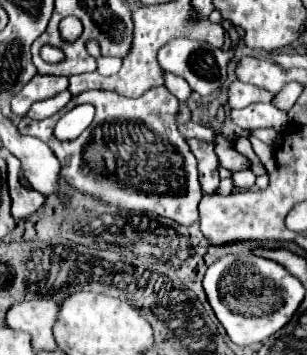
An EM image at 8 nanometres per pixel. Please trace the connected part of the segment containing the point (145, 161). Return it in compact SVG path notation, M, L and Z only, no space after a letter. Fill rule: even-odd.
M154 87L138 99L122 97L114 91L84 91L66 103L56 115L34 121L22 117L18 131L22 135L40 137L50 145L62 165L62 177L76 191L92 195L94 199L112 207L124 207L126 199L144 197L144 209L160 217L172 219L180 225L192 225L198 221L198 203L202 199L202 187L198 181L198 161L190 151L184 137L176 129L180 101L172 97L166 87ZM90 103L96 107L96 117L90 127L72 141L60 141L54 137L56 121L76 105ZM108 147L126 147L126 155L112 155Z

